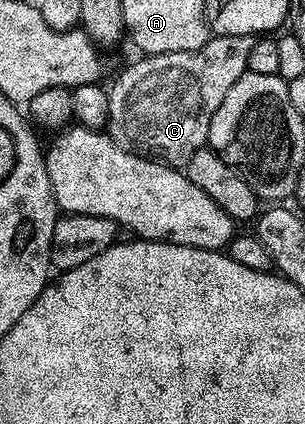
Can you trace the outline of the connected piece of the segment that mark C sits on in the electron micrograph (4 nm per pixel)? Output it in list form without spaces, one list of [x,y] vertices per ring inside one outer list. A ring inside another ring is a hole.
[[[223,34],[211,37],[206,42],[192,52],[168,52],[167,54],[147,54],[139,57],[139,62],[134,62],[118,79],[115,80],[114,86],[109,87],[110,103],[108,104],[108,112],[110,113],[110,125],[108,133],[114,139],[115,144],[121,146],[124,150],[143,156],[149,156],[155,160],[161,160],[167,164],[182,164],[186,159],[191,158],[197,150],[203,149],[207,145],[210,136],[210,125],[212,124],[212,116],[216,112],[216,108],[220,108],[220,100],[224,100],[224,96],[228,96],[228,88],[232,88],[232,84],[236,84],[236,80],[241,74],[247,73],[246,65],[248,64],[248,52],[252,48],[254,38],[247,36],[224,36]]]

